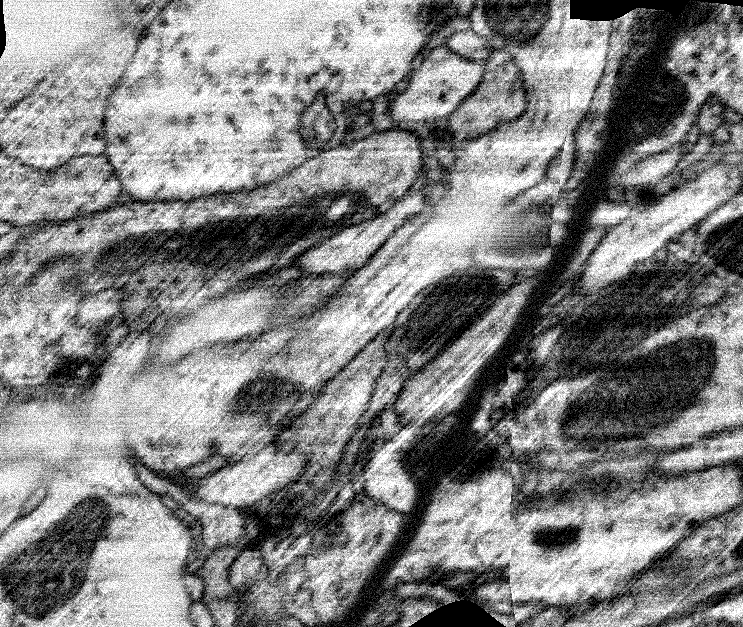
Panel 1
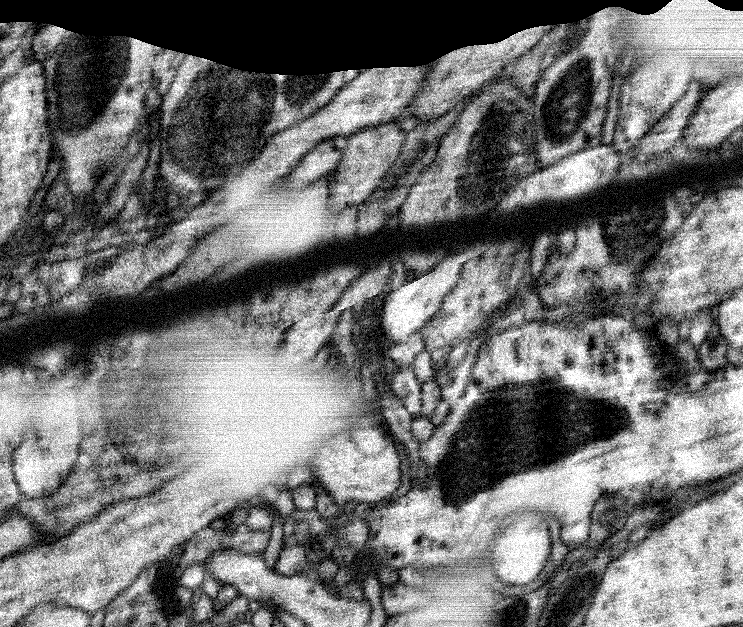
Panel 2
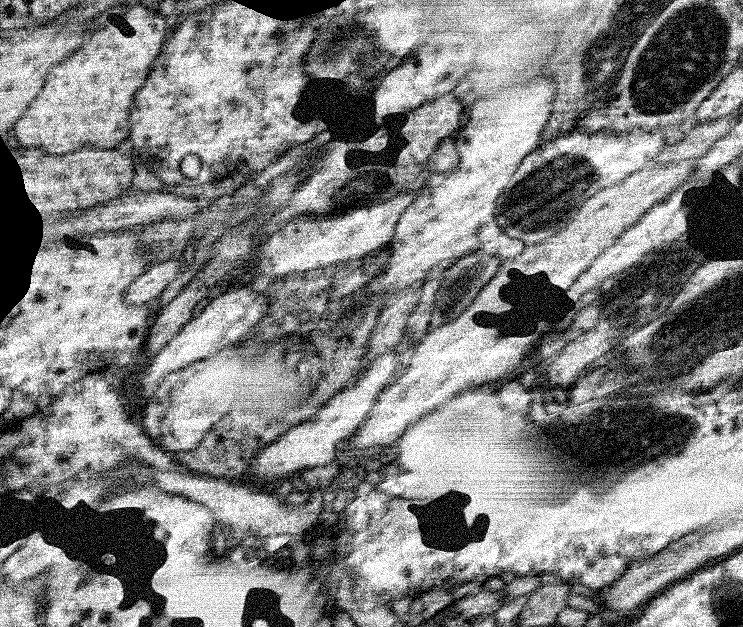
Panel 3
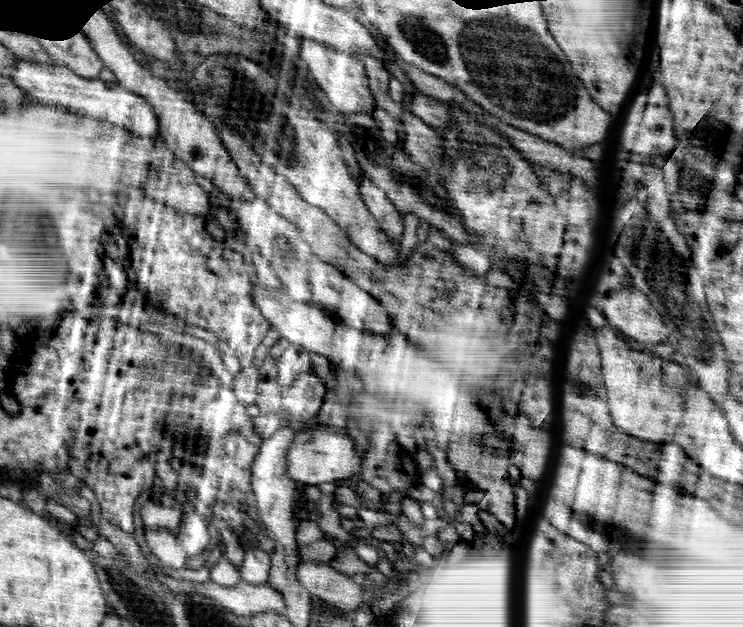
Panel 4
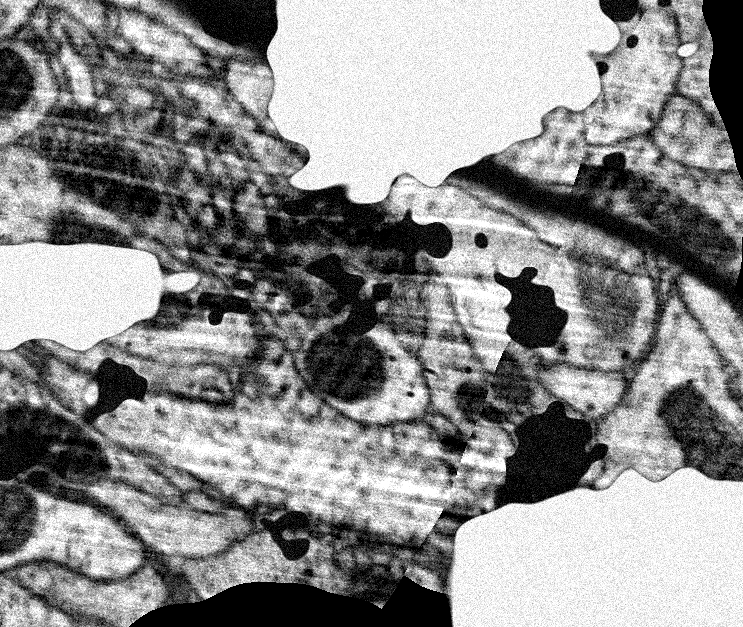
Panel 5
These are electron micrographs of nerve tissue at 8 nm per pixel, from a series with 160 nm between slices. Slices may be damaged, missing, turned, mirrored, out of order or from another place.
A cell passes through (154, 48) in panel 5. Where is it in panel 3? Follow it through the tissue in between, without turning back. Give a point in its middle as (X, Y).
(737, 84)

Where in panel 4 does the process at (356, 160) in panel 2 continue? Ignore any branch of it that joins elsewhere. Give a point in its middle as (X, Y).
(342, 76)

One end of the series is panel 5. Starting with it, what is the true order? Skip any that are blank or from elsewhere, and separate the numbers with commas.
5, 1, 3, 2, 4

